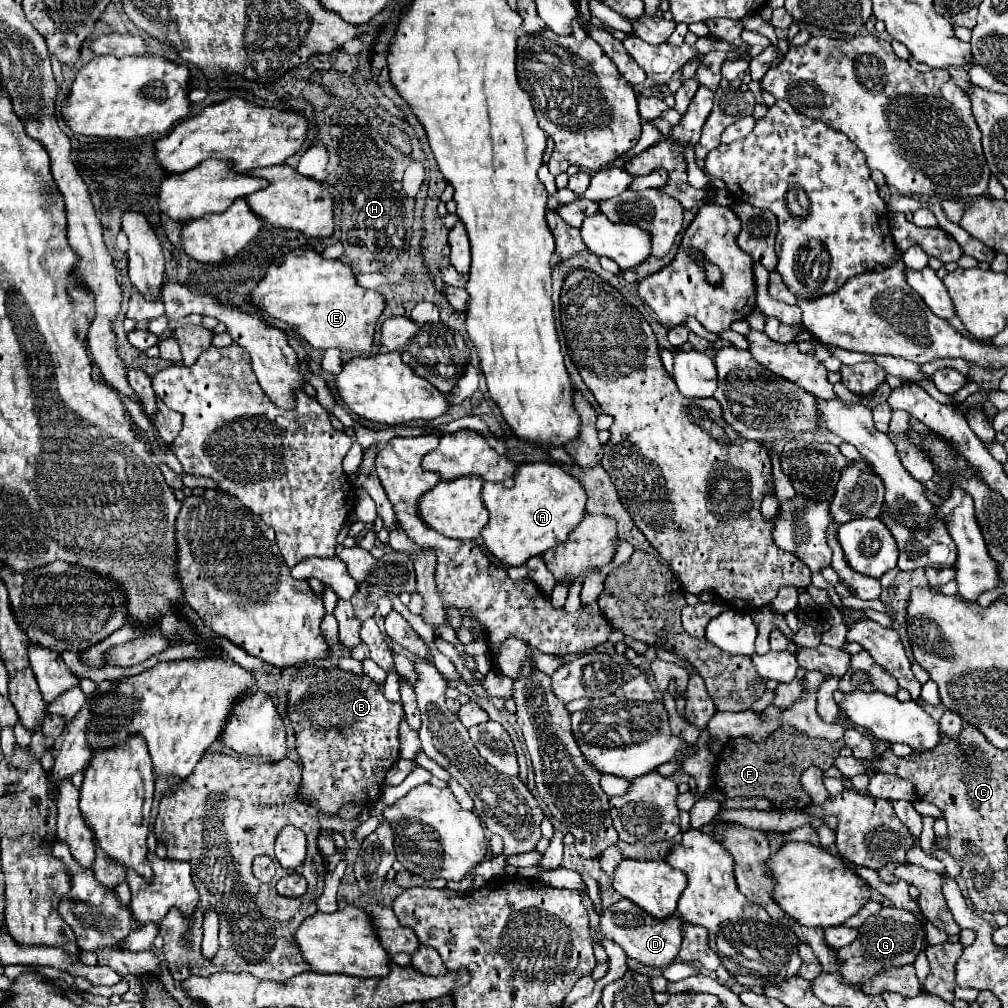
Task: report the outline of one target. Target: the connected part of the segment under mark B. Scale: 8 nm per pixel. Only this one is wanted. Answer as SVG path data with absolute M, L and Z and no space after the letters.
M316 669L314 675L292 681L288 691L288 715L296 731L296 749L304 767L298 789L302 799L310 801L324 815L336 815L348 801L364 803L380 797L386 771L400 757L398 725L404 715L402 705L388 701L382 689L366 675L358 677L342 669Z

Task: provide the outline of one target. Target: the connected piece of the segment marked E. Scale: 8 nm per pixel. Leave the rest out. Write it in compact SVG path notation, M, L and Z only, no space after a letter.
M302 249L300 255L288 255L282 263L272 263L248 301L260 305L270 317L284 321L318 351L336 347L344 353L368 355L374 325L384 311L384 297L378 291L358 287L354 277L354 271L338 259L328 261L314 249Z

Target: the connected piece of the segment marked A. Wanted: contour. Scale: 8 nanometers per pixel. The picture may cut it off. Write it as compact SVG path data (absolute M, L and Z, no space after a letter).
M524 463L514 471L512 489L502 487L500 483L486 483L482 487L482 501L490 513L490 519L482 529L484 547L502 565L520 567L530 557L542 555L546 549L568 539L568 533L578 527L584 517L586 491L558 465Z

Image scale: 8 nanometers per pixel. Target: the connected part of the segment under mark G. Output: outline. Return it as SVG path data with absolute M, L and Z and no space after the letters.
M882 907L876 915L866 919L866 923L858 929L858 937L850 945L838 949L842 981L850 987L862 987L878 973L914 963L922 951L924 935L924 923L914 913L898 907Z

